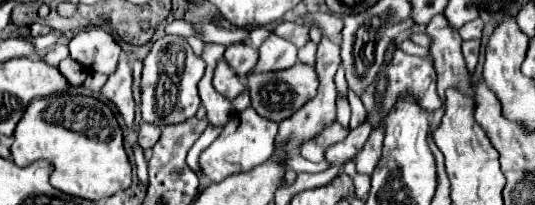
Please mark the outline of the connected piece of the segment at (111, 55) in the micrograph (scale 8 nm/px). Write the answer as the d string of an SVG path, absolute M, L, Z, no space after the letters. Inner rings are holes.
M92 27L80 31L70 41L70 57L92 73L110 75L116 71L120 45L104 27Z

